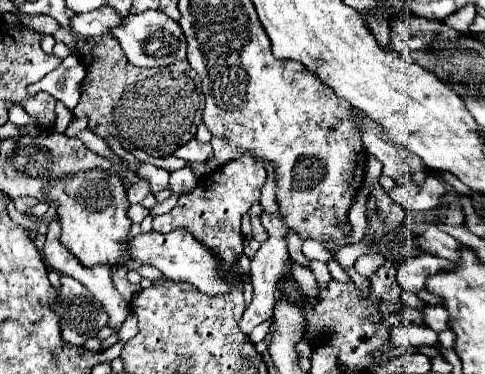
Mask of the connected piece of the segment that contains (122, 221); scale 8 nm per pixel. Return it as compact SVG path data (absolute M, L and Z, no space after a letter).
M90 169L82 175L74 175L68 179L60 179L50 183L44 193L50 201L58 201L58 215L62 225L62 245L88 269L98 265L108 265L112 271L120 269L120 265L130 259L128 249L128 233L130 219L126 217L126 209L130 201L126 197L126 189L116 177L104 175L100 169Z

